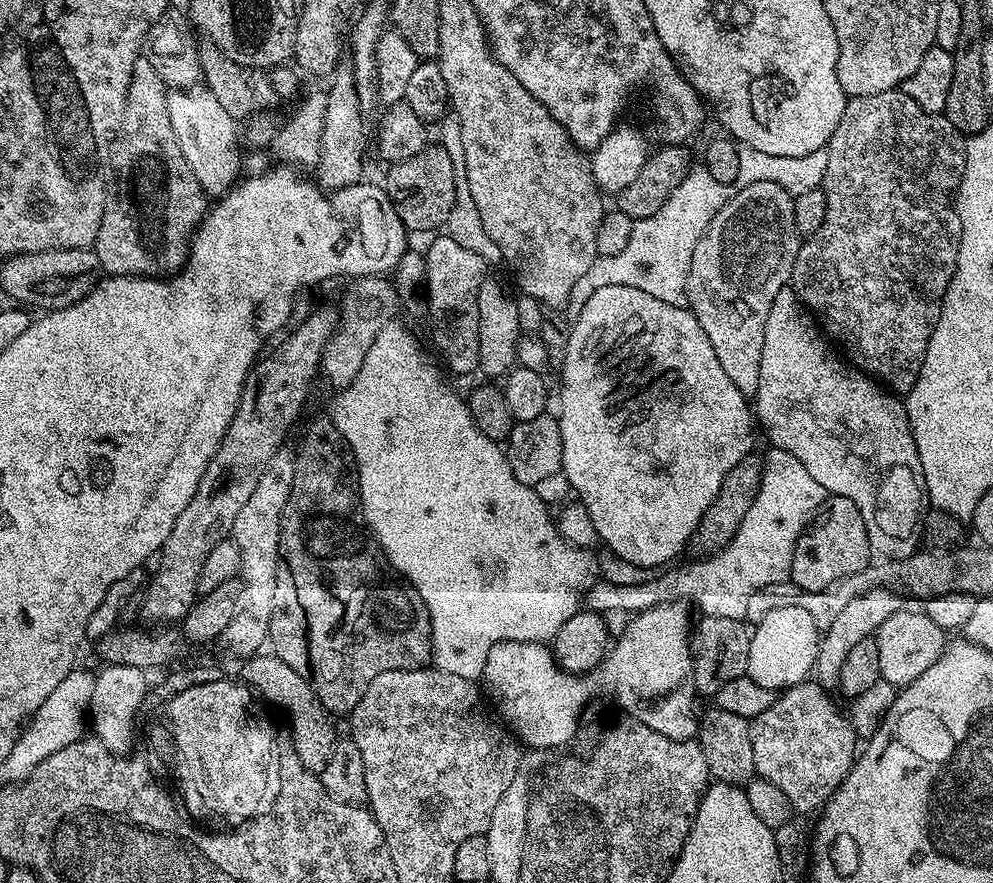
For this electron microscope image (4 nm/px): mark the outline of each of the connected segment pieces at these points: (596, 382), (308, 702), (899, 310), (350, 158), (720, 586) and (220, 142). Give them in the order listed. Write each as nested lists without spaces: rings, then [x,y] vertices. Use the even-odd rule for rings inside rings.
[[[602,286],[602,290],[594,290],[594,294],[590,294],[573,320],[576,321],[572,328],[570,324],[568,345],[564,351],[564,385],[560,388],[560,412],[558,411],[562,430],[562,470],[575,499],[589,511],[597,541],[601,545],[604,543],[611,555],[634,566],[663,569],[671,565],[675,561],[672,559],[695,537],[706,510],[710,510],[710,506],[716,501],[726,474],[730,474],[730,470],[742,463],[753,451],[753,409],[746,397],[734,386],[734,382],[730,382],[726,370],[722,370],[722,362],[718,362],[718,354],[714,354],[714,346],[710,346],[710,338],[706,338],[706,330],[702,330],[698,318],[687,307],[670,306],[670,302],[662,302],[651,294],[646,294],[646,290],[634,290],[634,286]]]
[[[267,654],[247,657],[240,668],[243,683],[253,693],[265,696],[272,704],[284,708],[288,720],[292,723],[292,748],[296,751],[295,759],[306,770],[319,773],[330,762],[330,754],[334,750],[338,733],[332,729],[333,717],[325,710],[322,700],[316,696],[316,688],[307,676],[298,674],[298,670],[282,662],[282,658]],[[261,692],[261,693],[260,693]]]
[[[903,90],[851,97],[844,105],[842,122],[838,122],[838,130],[834,130],[834,134],[828,140],[826,174],[822,185],[826,194],[826,218],[822,226],[818,226],[816,233],[801,243],[792,267],[791,288],[796,291],[801,304],[819,321],[823,331],[835,341],[838,348],[838,343],[840,343],[839,351],[849,361],[856,360],[852,362],[859,371],[875,378],[881,385],[887,386],[896,394],[909,392],[922,370],[928,343],[944,309],[944,293],[948,291],[948,283],[952,281],[952,275],[956,269],[956,259],[962,238],[962,222],[960,215],[956,213],[954,197],[964,173],[965,143],[962,133],[943,114],[922,110],[922,106],[918,106],[918,102],[914,102],[914,98],[907,96]]]
[[[340,66],[331,73],[332,85],[326,88],[326,122],[322,122],[320,160],[314,165],[315,183],[325,190],[345,188],[361,183],[364,172],[364,116],[360,95],[356,93],[356,79],[351,67]]]
[[[772,448],[769,453],[763,457],[764,469],[754,502],[750,510],[746,510],[746,518],[742,518],[738,534],[734,534],[725,548],[704,558],[701,564],[669,567],[641,585],[612,585],[597,579],[585,591],[583,607],[601,614],[612,611],[635,614],[668,600],[681,599],[693,605],[696,603],[705,616],[744,620],[746,606],[758,590],[783,584],[791,577],[796,537],[801,536],[812,523],[813,516],[824,507],[826,499],[824,488],[810,478],[806,466],[802,466],[794,454],[781,448]]]
[[[195,86],[192,88],[185,88],[183,90],[169,91],[166,98],[166,111],[170,113],[170,126],[174,130],[174,138],[178,138],[178,146],[182,146],[182,154],[186,158],[186,162],[190,166],[190,170],[194,170],[194,178],[198,178],[198,182],[202,186],[204,195],[209,198],[219,198],[226,195],[227,192],[232,191],[236,187],[238,181],[241,179],[242,173],[240,173],[240,152],[236,149],[236,136],[238,140],[238,124],[233,120],[230,114],[226,114],[226,110],[218,102],[218,98],[214,98],[214,94],[210,94],[203,87]]]

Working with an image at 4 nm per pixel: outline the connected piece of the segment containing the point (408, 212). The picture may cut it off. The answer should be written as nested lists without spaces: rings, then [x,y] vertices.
[[[429,143],[427,148],[418,150],[414,158],[391,164],[387,170],[385,192],[392,200],[399,220],[409,233],[432,231],[435,233],[447,225],[450,209],[456,201],[454,166],[450,163],[450,154],[446,154],[446,150],[441,148],[439,143]]]

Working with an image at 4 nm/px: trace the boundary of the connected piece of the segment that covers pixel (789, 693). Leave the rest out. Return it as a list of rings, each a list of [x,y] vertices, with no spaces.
[[[807,680],[785,689],[769,710],[750,722],[757,775],[782,790],[799,815],[815,813],[827,803],[858,755],[860,738],[829,696],[815,681]]]

